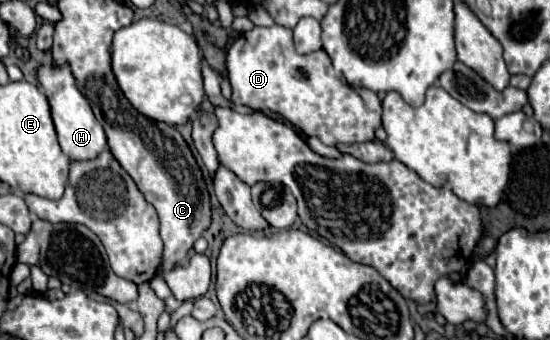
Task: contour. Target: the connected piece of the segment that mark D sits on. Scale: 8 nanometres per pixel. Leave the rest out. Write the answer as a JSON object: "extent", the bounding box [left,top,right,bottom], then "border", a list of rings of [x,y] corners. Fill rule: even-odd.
{"extent":[227,25,381,145],"border":[[[273,25],[273,27],[253,27],[251,31],[245,31],[241,37],[233,41],[233,45],[227,51],[227,77],[231,81],[233,93],[231,103],[233,105],[247,105],[257,111],[273,111],[291,121],[297,129],[301,129],[307,137],[315,135],[327,145],[337,143],[365,143],[375,139],[375,129],[381,125],[381,101],[373,91],[367,89],[355,89],[351,87],[335,69],[331,67],[331,59],[323,49],[299,55],[293,47],[291,29]]]}

